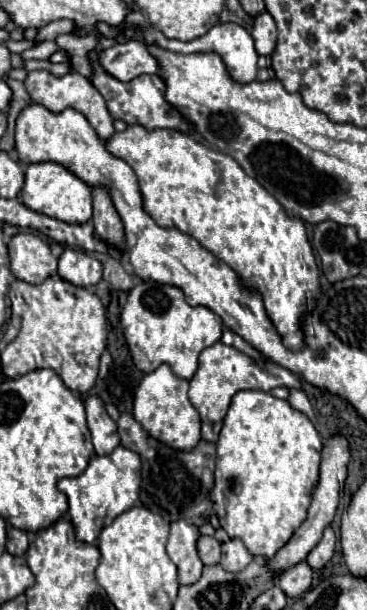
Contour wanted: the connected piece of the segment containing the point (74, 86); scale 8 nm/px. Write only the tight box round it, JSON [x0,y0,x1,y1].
[25,71,115,141]

